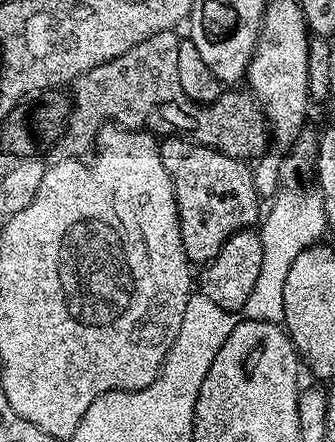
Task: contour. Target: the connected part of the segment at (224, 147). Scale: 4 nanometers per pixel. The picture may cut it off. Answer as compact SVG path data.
M175 29L159 31L158 34L146 38L146 42L138 42L138 46L126 50L126 54L100 66L94 66L90 71L72 81L70 88L71 91L76 91L76 100L74 96L70 123L62 137L65 157L87 157L87 152L89 151L89 155L93 151L96 135L109 121L126 128L145 128L148 130L156 130L156 127L164 128L169 124L172 127L169 129L195 140L196 143L204 144L208 148L217 148L219 152L230 158L238 158L245 162L255 161L269 151L270 125L264 116L262 107L251 93L226 90L210 104L196 103L186 94L182 88L182 82L179 81L178 48L182 38L180 34L177 34Z

